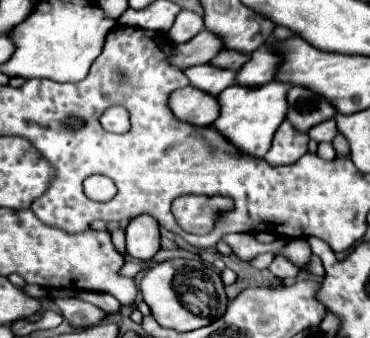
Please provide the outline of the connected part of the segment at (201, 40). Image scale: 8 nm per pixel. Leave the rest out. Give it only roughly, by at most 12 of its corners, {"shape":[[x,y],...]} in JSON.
{"shape":[[200,31],[174,47],[170,63],[186,67],[208,63],[222,49],[214,33]]}

